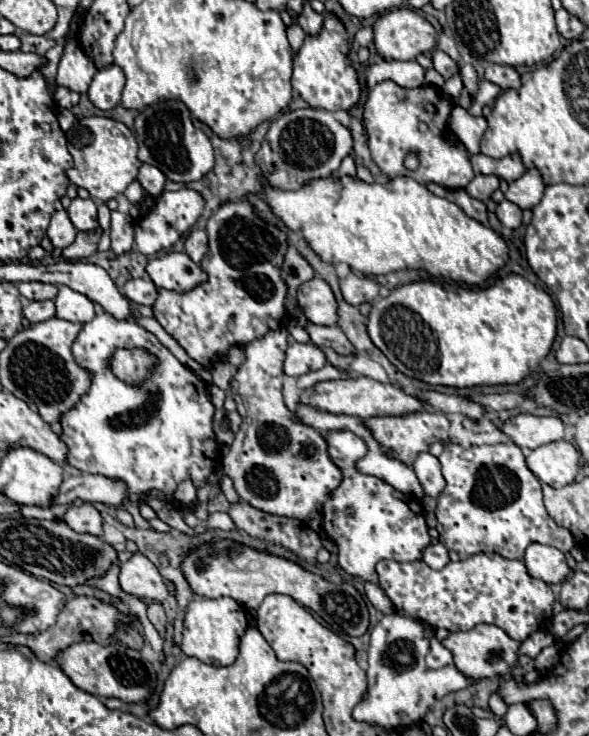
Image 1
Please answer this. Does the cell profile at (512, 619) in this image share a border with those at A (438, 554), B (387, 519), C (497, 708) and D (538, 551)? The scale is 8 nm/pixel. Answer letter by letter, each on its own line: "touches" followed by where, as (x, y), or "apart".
A: touches (434, 568)
B: touches (393, 560)
C: apart
D: touches (533, 576)

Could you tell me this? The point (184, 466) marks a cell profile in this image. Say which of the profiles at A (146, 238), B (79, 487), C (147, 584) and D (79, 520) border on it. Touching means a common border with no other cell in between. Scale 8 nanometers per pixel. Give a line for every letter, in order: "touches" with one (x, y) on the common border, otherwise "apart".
A: apart
B: touches (109, 477)
C: apart
D: apart

